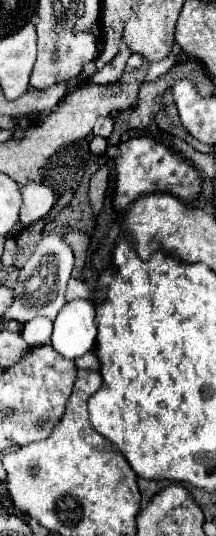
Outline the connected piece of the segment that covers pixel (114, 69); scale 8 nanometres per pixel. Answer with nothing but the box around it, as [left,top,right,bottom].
[92,44,130,84]

